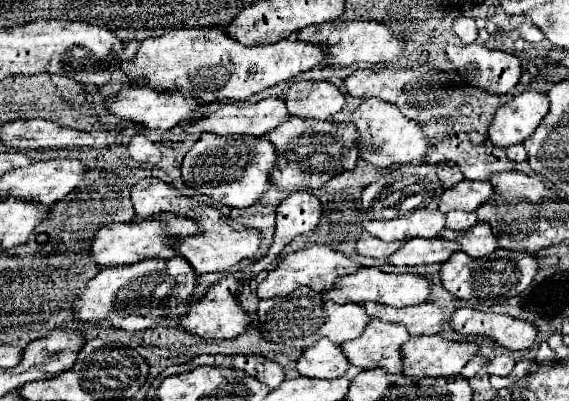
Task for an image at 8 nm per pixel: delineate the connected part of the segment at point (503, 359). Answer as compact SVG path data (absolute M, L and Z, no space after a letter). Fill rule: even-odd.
M500 355L500 357L494 357L492 361L488 361L486 371L488 371L488 375L508 377L510 371L512 371L512 367L514 367L514 359L508 357L508 355Z

